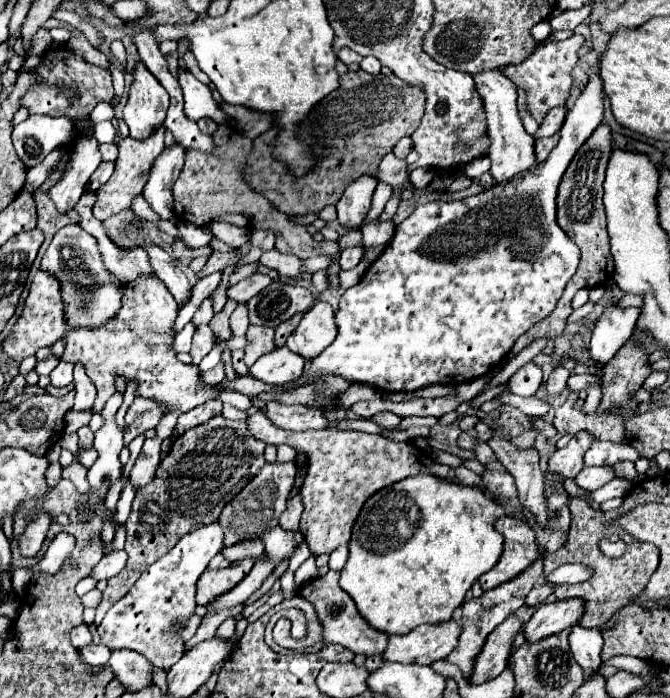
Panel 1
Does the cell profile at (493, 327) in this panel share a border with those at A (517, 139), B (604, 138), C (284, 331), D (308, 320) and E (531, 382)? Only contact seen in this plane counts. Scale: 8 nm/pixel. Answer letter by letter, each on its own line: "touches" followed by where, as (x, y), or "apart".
A: touches (515, 175)
B: touches (567, 235)
C: apart
D: touches (331, 342)
E: apart

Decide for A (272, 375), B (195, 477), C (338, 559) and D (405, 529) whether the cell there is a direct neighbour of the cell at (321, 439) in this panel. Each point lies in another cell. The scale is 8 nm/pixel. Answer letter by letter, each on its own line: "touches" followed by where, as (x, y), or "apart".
A: apart
B: touches (254, 435)
C: touches (338, 546)
D: touches (387, 486)

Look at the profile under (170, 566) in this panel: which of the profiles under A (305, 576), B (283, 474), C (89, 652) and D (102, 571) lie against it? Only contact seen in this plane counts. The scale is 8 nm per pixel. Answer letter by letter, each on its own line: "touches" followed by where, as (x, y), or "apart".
A: apart
B: touches (223, 532)
C: touches (106, 646)
D: apart

